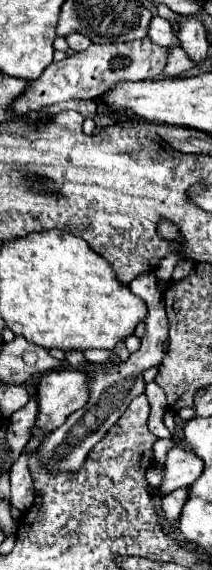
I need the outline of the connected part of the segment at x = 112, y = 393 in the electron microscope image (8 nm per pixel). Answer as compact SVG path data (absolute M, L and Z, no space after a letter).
M144 273L138 275L138 279L134 279L130 283L132 293L136 293L138 297L144 299L146 307L148 307L148 317L146 317L146 335L142 339L142 347L132 353L128 357L128 361L124 363L116 363L116 365L96 365L96 367L82 367L80 371L86 373L88 379L88 389L90 389L90 397L88 403L78 409L74 415L70 415L66 419L66 423L56 429L54 433L50 433L40 447L36 449L36 453L40 455L42 467L46 471L66 471L66 473L76 473L78 469L82 469L90 449L104 437L106 429L110 429L120 415L126 411L126 407L130 405L130 401L138 395L144 393L144 379L142 373L144 369L152 367L152 365L160 365L166 349L168 349L168 319L166 319L166 311L164 311L164 303L162 303L162 295L156 289L156 277L154 273Z

